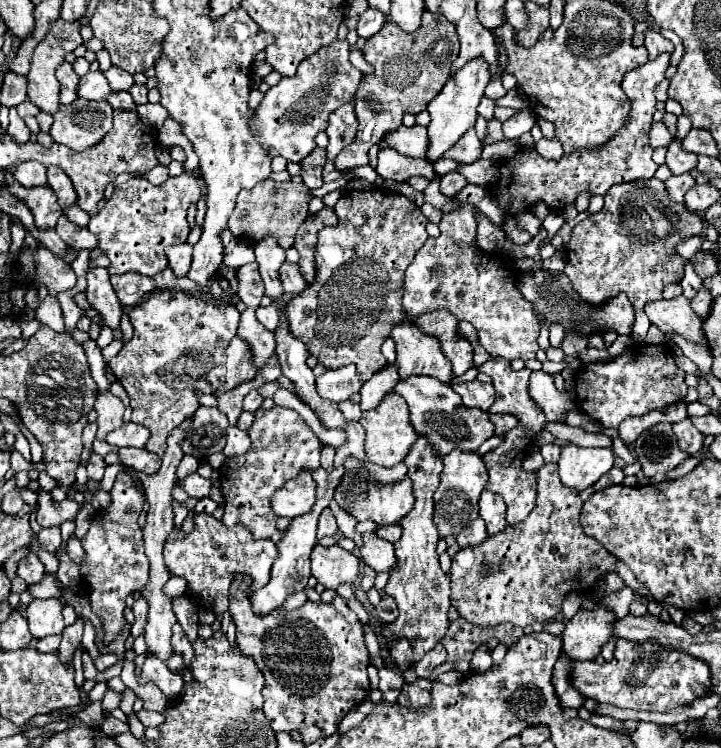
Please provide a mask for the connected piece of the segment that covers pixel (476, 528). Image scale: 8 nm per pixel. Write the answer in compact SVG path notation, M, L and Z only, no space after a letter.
M476 518L470 526L466 526L466 528L456 536L456 542L458 542L460 548L470 548L470 546L482 544L486 538L488 538L488 532L486 532L484 520L482 520L482 518Z

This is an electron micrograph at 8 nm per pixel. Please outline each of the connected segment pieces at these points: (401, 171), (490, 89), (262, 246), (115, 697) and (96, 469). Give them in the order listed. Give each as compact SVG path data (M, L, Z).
M380 150L378 154L378 166L376 172L382 178L392 178L392 180L408 180L412 176L426 176L434 178L434 168L424 162L424 158L408 158L398 154L396 150Z
M490 80L490 82L488 82L488 86L486 86L486 90L484 90L484 96L486 96L486 98L490 98L490 100L494 100L494 102L496 102L496 100L500 100L504 94L506 94L506 90L504 90L504 86L502 86L502 82L500 82L500 80L496 80L496 82L494 82L494 80Z
M270 236L270 238L264 238L262 242L256 242L254 252L256 252L256 262L260 266L260 276L266 286L266 296L270 296L272 302L278 302L284 296L282 284L278 280L278 270L286 258L284 250Z
M108 689L102 699L102 709L104 711L111 711L112 709L119 708L121 699L121 693Z
M92 454L90 460L88 460L88 464L86 464L88 478L92 478L92 480L102 480L102 476L104 476L104 468L106 468L104 458L98 456L98 454Z

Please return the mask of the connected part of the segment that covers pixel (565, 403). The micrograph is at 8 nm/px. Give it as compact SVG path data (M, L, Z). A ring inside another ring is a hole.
M538 370L530 376L530 398L544 410L550 422L564 422L566 412L576 408L573 395L569 392L558 392L554 386L554 376Z

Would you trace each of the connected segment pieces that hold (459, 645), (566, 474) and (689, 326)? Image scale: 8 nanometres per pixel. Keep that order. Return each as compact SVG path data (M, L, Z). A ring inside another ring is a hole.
M458 618L450 622L450 628L446 636L442 638L442 644L448 652L448 662L454 662L456 658L470 660L472 650L478 644L486 644L488 648L494 648L496 644L512 646L520 636L524 634L522 628L512 624L498 624L492 628L480 628L476 624L466 622L464 618Z
M570 444L562 448L562 456L558 460L562 484L578 492L592 486L612 466L614 454L610 448L580 448Z
M678 296L672 300L656 300L644 306L646 316L652 324L656 324L662 332L674 332L684 336L688 342L704 342L702 320L690 310L690 300L686 296Z

